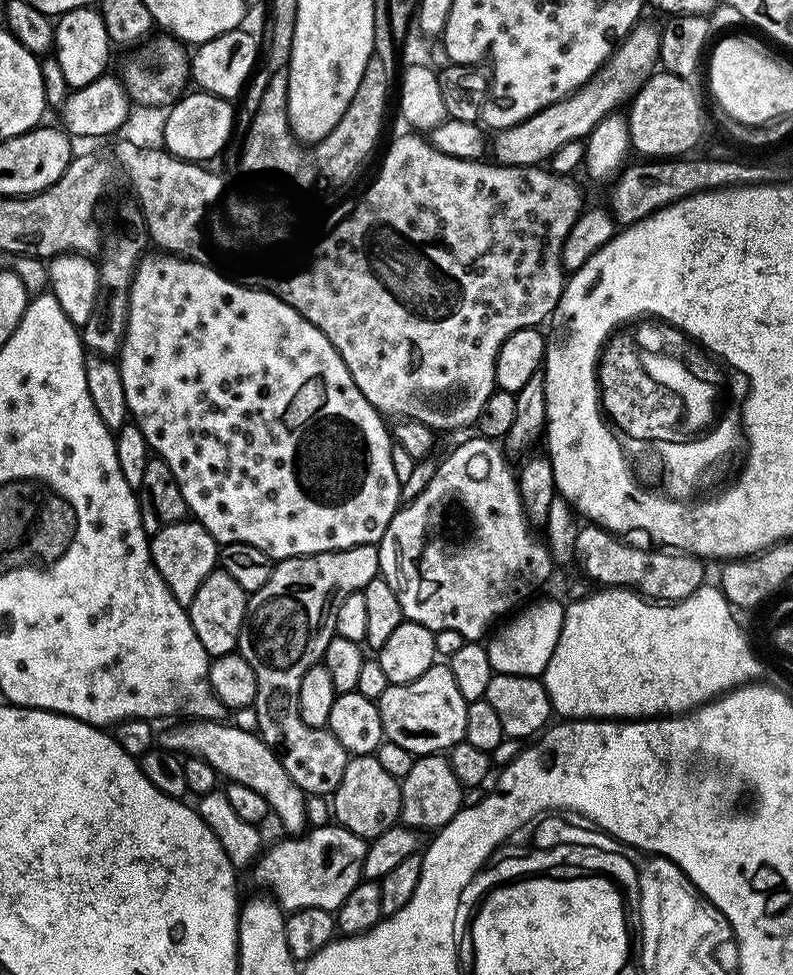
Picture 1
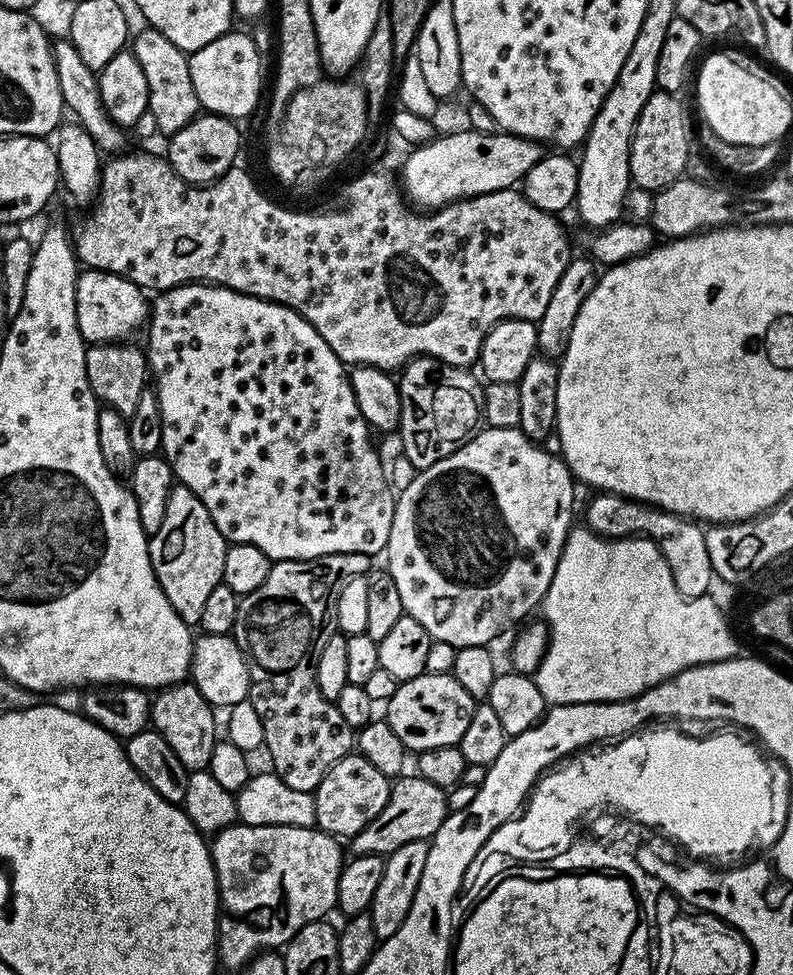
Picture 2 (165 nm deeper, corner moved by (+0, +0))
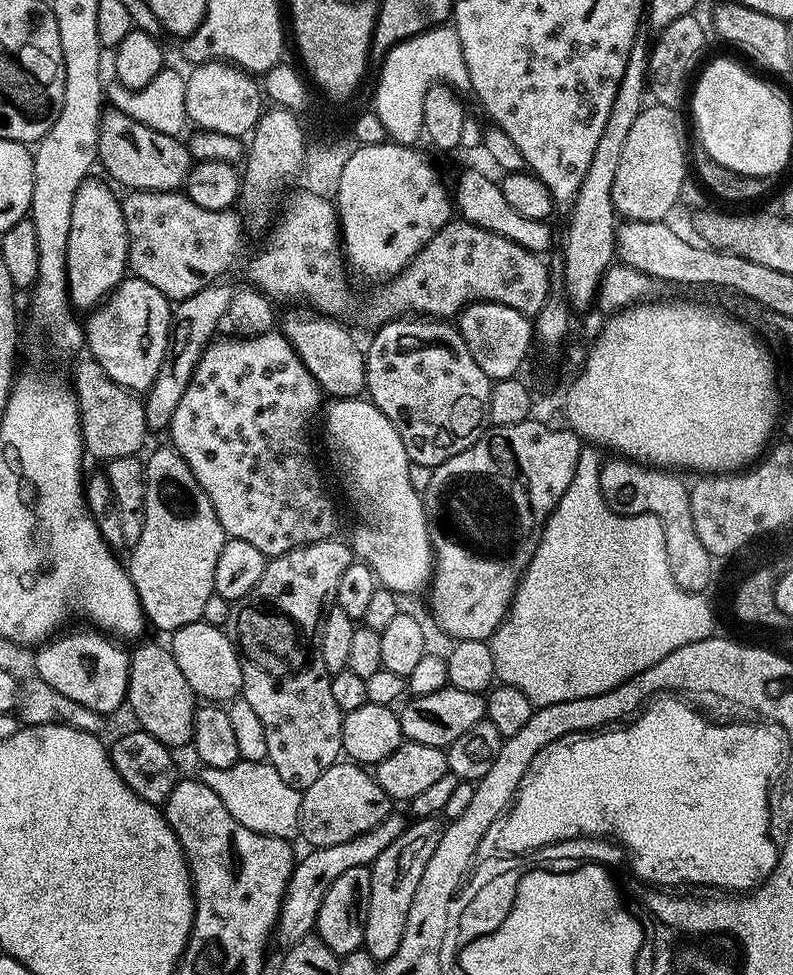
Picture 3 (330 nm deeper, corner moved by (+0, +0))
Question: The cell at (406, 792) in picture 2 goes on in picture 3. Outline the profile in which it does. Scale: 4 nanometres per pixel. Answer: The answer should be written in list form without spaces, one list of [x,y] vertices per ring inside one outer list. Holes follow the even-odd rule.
[[[393,814],[382,822],[378,822],[378,826],[374,826],[374,830],[370,830],[350,842],[338,842],[338,846],[312,848],[301,860],[299,857],[292,865],[290,882],[284,891],[280,918],[276,921],[274,929],[275,943],[280,943],[281,949],[287,950],[302,938],[310,935],[315,929],[316,915],[322,906],[322,898],[326,894],[326,890],[330,890],[330,886],[334,882],[338,882],[340,875],[346,874],[346,870],[371,866],[378,858],[378,854],[382,854],[382,850],[386,850],[386,846],[390,846],[390,842],[394,842],[394,838],[398,838],[404,833],[405,827],[406,820],[403,820],[399,814]]]

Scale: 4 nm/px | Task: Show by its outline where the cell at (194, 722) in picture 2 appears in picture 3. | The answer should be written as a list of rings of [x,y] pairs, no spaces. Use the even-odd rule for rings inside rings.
[[[144,644],[141,648],[131,649],[128,662],[128,698],[127,707],[132,707],[132,712],[136,715],[136,720],[141,729],[149,732],[158,742],[165,744],[167,748],[179,750],[180,747],[191,745],[192,727],[196,721],[196,710],[198,707],[198,697],[196,691],[186,682],[186,674],[178,670],[178,662],[174,662],[171,651],[160,644]]]

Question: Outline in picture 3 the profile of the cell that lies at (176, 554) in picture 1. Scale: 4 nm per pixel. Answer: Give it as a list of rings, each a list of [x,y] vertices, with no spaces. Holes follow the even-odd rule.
[[[165,446],[165,448],[158,449],[152,457],[147,457],[144,465],[144,481],[146,482],[146,506],[144,507],[144,521],[142,522],[142,538],[138,538],[138,542],[131,545],[130,552],[132,552],[132,557],[126,560],[126,567],[128,569],[128,577],[131,578],[134,590],[140,599],[140,605],[144,607],[147,623],[151,627],[153,624],[154,627],[161,628],[165,634],[171,634],[177,628],[187,624],[195,624],[201,619],[202,610],[206,607],[206,598],[210,598],[214,594],[214,566],[218,566],[218,554],[222,554],[226,533],[222,522],[216,517],[216,511],[206,494],[206,490],[198,482],[198,478],[190,470],[190,466],[180,457],[175,448]]]

